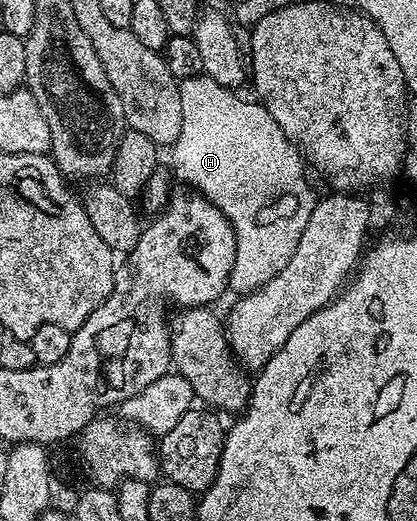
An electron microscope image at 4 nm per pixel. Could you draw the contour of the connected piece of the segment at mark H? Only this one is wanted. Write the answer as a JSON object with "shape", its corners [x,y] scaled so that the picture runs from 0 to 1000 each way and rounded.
{"shape":[[[487,140],[434,152],[429,163],[436,255],[427,255],[408,284],[412,313],[441,349],[434,353],[458,355],[477,372],[492,374],[556,428],[566,449],[566,491],[547,549],[559,560],[571,559],[566,562],[604,560],[647,539],[695,501],[743,418],[753,376],[729,338],[734,315],[631,198],[602,188],[583,190],[559,169],[523,163],[523,155]]]}

